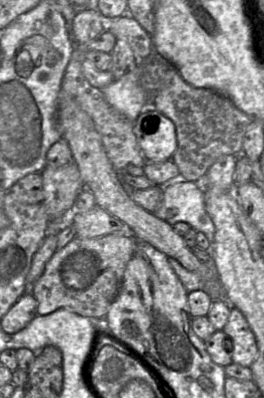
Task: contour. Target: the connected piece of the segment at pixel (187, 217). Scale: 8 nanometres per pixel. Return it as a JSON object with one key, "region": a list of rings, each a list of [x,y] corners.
{"region":[[[183,181],[163,187],[161,206],[155,216],[174,227],[178,222],[188,223],[192,229],[204,233],[211,243],[215,239],[215,226],[205,207],[205,193],[201,183]]]}

